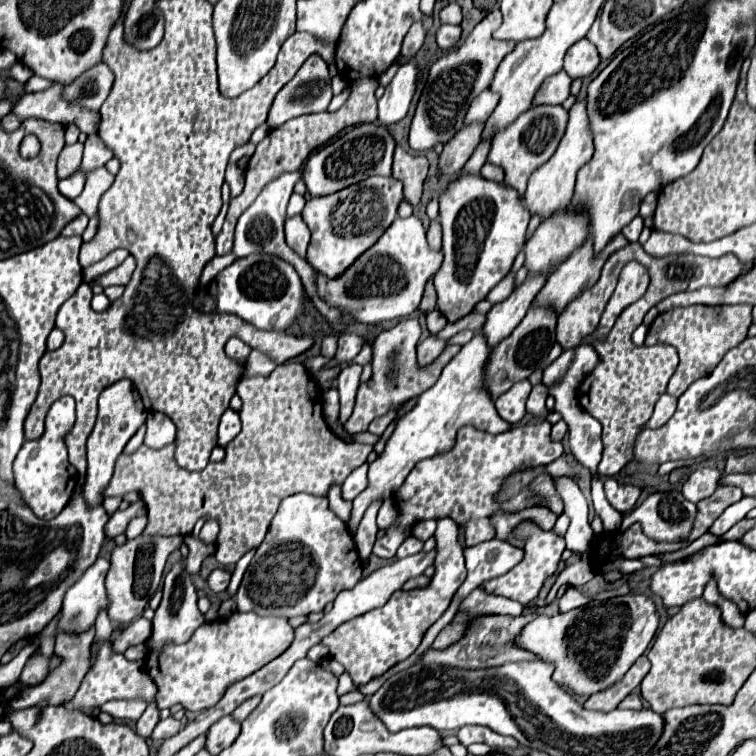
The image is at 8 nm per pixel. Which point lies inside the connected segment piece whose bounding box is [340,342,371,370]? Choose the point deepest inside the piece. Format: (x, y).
(364, 356)

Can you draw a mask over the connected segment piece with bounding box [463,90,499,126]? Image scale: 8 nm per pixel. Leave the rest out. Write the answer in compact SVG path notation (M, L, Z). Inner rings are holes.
M483 90L469 106L467 114L465 114L465 120L463 124L483 124L487 120L487 116L493 112L493 108L497 106L499 102L499 96L491 90Z

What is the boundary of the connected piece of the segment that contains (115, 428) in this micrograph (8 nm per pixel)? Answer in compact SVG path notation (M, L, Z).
M119 380L101 392L99 416L97 416L95 428L87 440L87 462L89 462L89 466L87 466L87 480L83 486L83 498L87 500L89 506L103 502L103 492L105 492L111 476L113 476L115 462L117 462L119 454L123 452L125 444L131 440L131 436L145 424L145 418L147 418L147 410L143 408L143 402L141 402L137 388L129 380Z

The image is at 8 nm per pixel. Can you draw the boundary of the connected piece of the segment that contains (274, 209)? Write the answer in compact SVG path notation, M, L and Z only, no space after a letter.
M301 170L289 172L289 174L283 174L283 176L279 176L277 180L269 182L269 184L263 188L263 192L257 196L257 200L241 214L241 218L239 218L239 222L237 222L237 228L235 228L235 248L233 248L233 252L231 252L229 256L215 256L215 258L203 268L201 278L199 278L199 284L209 284L209 282L213 280L213 276L215 276L219 270L223 270L225 266L229 266L235 258L249 256L249 254L257 254L257 252L279 256L281 260L285 260L285 262L289 262L289 264L293 264L293 266L297 268L297 272L299 272L303 284L307 286L307 294L311 296L312 305L320 312L325 320L332 324L333 328L339 334L342 334L344 332L344 326L341 312L339 312L337 308L329 306L317 296L315 272L313 268L311 268L305 260L301 260L301 258L287 246L287 242L285 242L283 224L285 224L286 219L287 202L289 202L289 196L293 194L295 184L297 184L301 178L303 178L303 176L301 176Z

